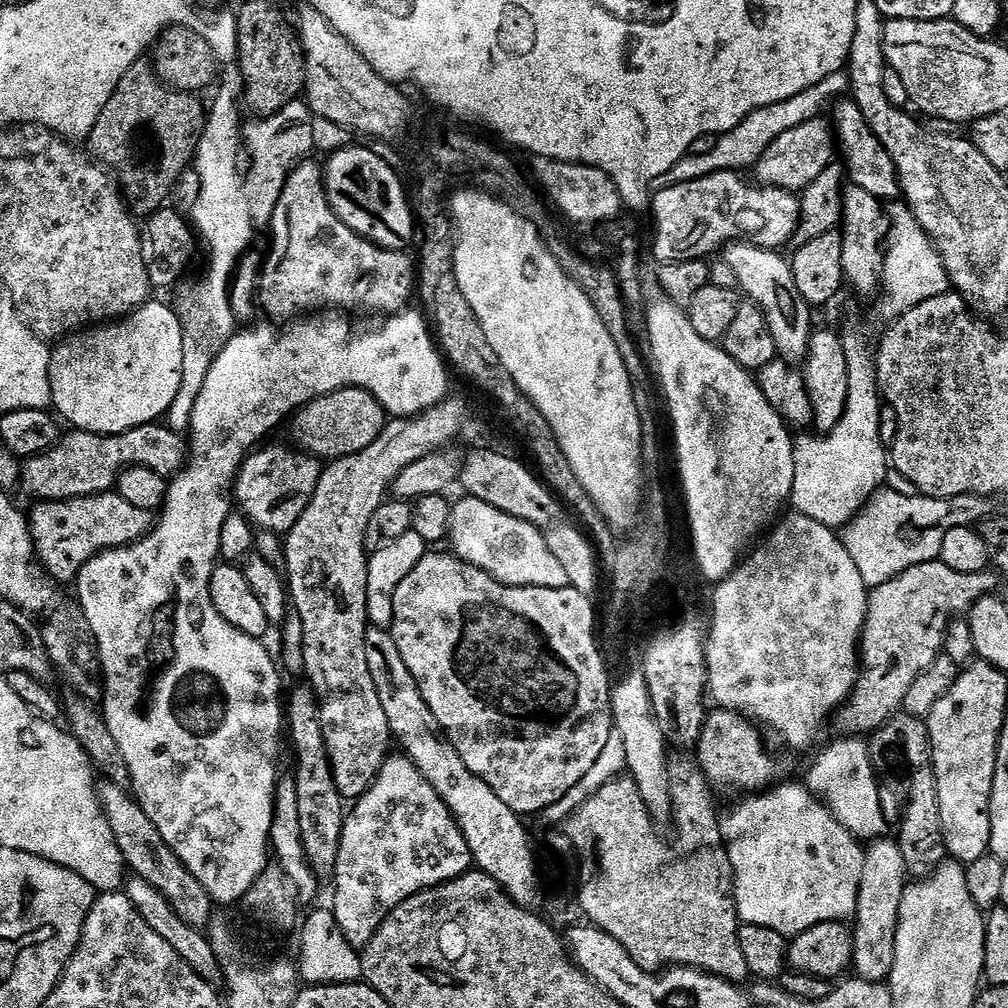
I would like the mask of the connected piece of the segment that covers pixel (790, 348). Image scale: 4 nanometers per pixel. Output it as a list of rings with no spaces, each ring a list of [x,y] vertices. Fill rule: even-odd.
[[[733,242],[722,252],[723,260],[734,269],[734,274],[738,277],[739,291],[751,303],[757,304],[762,314],[766,314],[766,326],[770,326],[770,332],[774,334],[777,353],[789,362],[800,362],[807,357],[812,341],[814,312],[802,298],[802,294],[798,294],[798,282],[794,282],[794,270],[789,257],[780,255],[784,254],[747,242]]]

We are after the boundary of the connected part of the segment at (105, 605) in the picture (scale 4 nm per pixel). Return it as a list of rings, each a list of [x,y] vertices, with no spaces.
[[[405,310],[405,311],[403,311],[403,312],[398,312],[398,313],[395,313],[395,314],[392,314],[392,315],[389,315],[389,316],[388,316],[388,317],[387,317],[387,319],[385,319],[385,320],[388,320],[388,321],[386,321],[386,322],[385,322],[385,324],[380,324],[380,325],[378,325],[378,326],[377,326],[377,328],[372,328],[372,329],[370,329],[370,330],[369,330],[369,332],[360,332],[360,333],[358,333],[358,334],[357,334],[357,336],[352,336],[352,328],[351,328],[351,326],[350,326],[350,325],[348,325],[348,324],[347,324],[347,322],[346,322],[346,321],[344,321],[344,320],[343,320],[343,318],[342,318],[342,317],[340,317],[340,316],[343,316],[343,315],[340,315],[340,314],[312,314],[312,315],[309,315],[309,316],[308,316],[308,317],[307,317],[307,318],[300,318],[300,319],[297,319],[297,320],[296,320],[296,321],[295,321],[295,322],[288,322],[288,323],[285,323],[285,324],[284,324],[284,325],[283,325],[283,327],[281,327],[281,328],[284,328],[284,329],[282,329],[282,330],[281,330],[281,332],[275,332],[275,330],[274,330],[274,329],[272,329],[272,328],[271,328],[271,326],[272,326],[272,327],[273,327],[273,325],[272,325],[272,324],[271,324],[271,323],[268,323],[268,324],[269,324],[269,325],[268,325],[268,324],[260,324],[260,325],[258,325],[258,326],[257,326],[257,328],[248,328],[248,329],[246,329],[246,330],[245,330],[245,332],[242,332],[242,330],[240,330],[240,331],[237,331],[237,332],[236,332],[236,333],[235,333],[235,334],[234,334],[234,335],[233,335],[233,336],[231,336],[231,338],[230,338],[230,339],[228,339],[228,341],[227,341],[227,342],[226,342],[226,346],[225,346],[225,347],[224,347],[224,349],[223,349],[223,350],[222,350],[222,351],[221,351],[221,352],[220,352],[220,353],[219,353],[219,354],[217,354],[217,356],[216,356],[216,357],[215,357],[215,358],[214,358],[214,362],[213,362],[213,363],[212,363],[212,365],[211,365],[211,366],[210,366],[210,374],[206,374],[206,382],[202,382],[202,394],[198,394],[198,402],[194,402],[194,414],[193,414],[193,415],[192,415],[192,426],[191,426],[191,429],[190,429],[190,455],[189,455],[189,456],[188,456],[188,457],[187,457],[187,460],[186,460],[186,463],[185,463],[185,465],[184,465],[184,467],[183,467],[183,468],[181,468],[181,469],[180,469],[180,471],[179,471],[179,472],[177,472],[177,473],[176,473],[176,475],[175,475],[175,476],[173,476],[173,477],[171,477],[171,480],[170,480],[170,483],[169,483],[169,485],[168,485],[168,493],[167,493],[167,494],[166,494],[166,498],[165,498],[165,499],[164,499],[164,507],[163,507],[163,508],[161,508],[161,509],[159,509],[159,512],[158,512],[158,522],[157,522],[157,524],[155,524],[155,525],[154,525],[154,527],[152,527],[152,531],[150,531],[150,532],[147,532],[147,534],[146,534],[146,535],[144,535],[144,536],[143,536],[143,537],[142,537],[142,538],[141,538],[141,540],[140,540],[140,541],[138,541],[138,542],[137,542],[137,543],[136,543],[136,544],[130,544],[130,545],[128,545],[128,547],[126,547],[126,548],[112,548],[112,549],[111,549],[111,550],[109,550],[109,552],[100,552],[100,553],[99,553],[99,554],[98,554],[98,555],[97,555],[97,556],[95,556],[95,558],[93,558],[93,560],[91,560],[91,561],[90,561],[90,562],[86,562],[86,563],[85,563],[85,564],[83,564],[83,565],[82,565],[82,566],[81,566],[81,567],[80,567],[80,574],[79,574],[79,576],[77,576],[77,577],[76,577],[76,579],[75,579],[75,581],[74,581],[74,589],[75,589],[75,588],[76,588],[76,592],[77,592],[77,594],[78,594],[78,595],[80,595],[80,597],[78,597],[78,603],[79,603],[79,605],[80,605],[80,609],[81,609],[81,610],[82,610],[82,611],[83,611],[83,612],[84,612],[84,617],[85,617],[85,618],[86,618],[86,622],[87,622],[87,623],[88,623],[88,631],[89,631],[89,632],[91,632],[91,634],[92,634],[92,639],[93,639],[93,641],[94,641],[94,647],[95,647],[95,650],[96,650],[96,655],[97,655],[97,657],[98,657],[98,659],[99,659],[99,662],[100,662],[100,670],[101,670],[101,673],[102,673],[102,679],[103,679],[103,681],[104,681],[104,695],[103,695],[103,697],[102,697],[102,715],[103,715],[103,718],[104,718],[104,721],[105,721],[105,722],[106,722],[106,726],[107,726],[107,727],[108,727],[108,729],[109,729],[109,730],[110,730],[110,738],[114,738],[114,739],[116,739],[116,741],[118,741],[118,750],[122,750],[122,758],[126,758],[126,766],[127,766],[127,767],[128,767],[128,769],[129,769],[129,770],[130,770],[130,778],[131,778],[131,779],[132,779],[132,782],[131,782],[131,785],[130,785],[130,791],[131,791],[131,793],[132,793],[132,795],[133,795],[133,797],[134,797],[134,798],[135,798],[135,800],[136,800],[136,801],[137,801],[137,802],[138,802],[138,803],[140,803],[140,805],[141,805],[141,806],[142,806],[142,810],[143,810],[143,811],[144,811],[144,813],[145,813],[145,814],[146,814],[146,818],[150,818],[150,822],[154,822],[154,826],[158,826],[158,834],[162,834],[162,839],[163,839],[163,840],[165,840],[165,842],[166,842],[166,846],[170,846],[170,850],[174,850],[174,854],[178,854],[178,858],[182,858],[182,866],[186,866],[186,870],[190,870],[190,874],[194,874],[194,878],[198,878],[198,882],[202,882],[202,887],[203,887],[203,889],[205,889],[205,890],[206,890],[206,894],[210,894],[210,898],[211,898],[211,899],[212,899],[212,902],[213,902],[213,905],[216,905],[216,906],[220,906],[220,904],[236,904],[236,905],[239,905],[239,904],[240,904],[240,903],[241,903],[241,901],[243,901],[243,898],[244,898],[244,896],[245,896],[245,894],[247,894],[247,892],[248,892],[248,891],[249,891],[249,890],[250,890],[250,886],[254,886],[254,882],[255,882],[255,881],[256,881],[256,880],[257,880],[257,878],[259,878],[259,877],[260,877],[260,875],[262,875],[262,873],[263,873],[263,872],[264,872],[264,870],[265,870],[265,868],[267,868],[267,867],[268,867],[268,865],[269,865],[269,863],[270,863],[270,826],[271,826],[271,825],[272,825],[272,815],[273,815],[273,814],[274,814],[274,794],[275,794],[275,793],[276,793],[276,782],[277,782],[277,780],[279,780],[279,779],[280,779],[280,777],[281,777],[281,775],[282,775],[282,769],[280,769],[280,743],[282,743],[282,742],[283,742],[283,740],[284,740],[284,743],[285,743],[285,740],[286,740],[286,708],[285,708],[285,705],[284,705],[284,704],[283,704],[283,703],[282,703],[282,696],[281,696],[281,700],[280,700],[280,672],[281,672],[281,669],[280,669],[280,668],[279,668],[279,667],[278,667],[278,664],[277,664],[277,668],[278,668],[278,669],[276,669],[276,664],[275,664],[275,662],[274,662],[274,661],[272,661],[272,656],[271,656],[271,654],[270,654],[270,653],[268,653],[268,652],[267,652],[267,650],[266,650],[266,649],[264,649],[264,648],[263,648],[263,646],[262,646],[262,645],[260,645],[260,644],[263,644],[263,643],[261,643],[261,641],[260,641],[260,640],[259,640],[259,639],[257,639],[257,637],[254,637],[254,636],[247,636],[247,635],[246,635],[246,634],[242,634],[242,630],[238,630],[238,629],[237,629],[237,628],[235,628],[235,627],[234,627],[234,626],[230,626],[230,622],[226,622],[226,618],[222,618],[222,614],[218,614],[218,610],[214,610],[214,602],[213,602],[213,601],[212,601],[212,599],[211,599],[211,598],[210,598],[210,578],[211,578],[211,577],[212,577],[212,571],[213,571],[213,570],[214,570],[214,569],[216,569],[216,566],[217,566],[217,563],[218,563],[218,561],[219,561],[219,560],[220,560],[220,559],[221,559],[221,554],[220,554],[220,539],[221,539],[221,538],[222,538],[222,522],[226,522],[226,518],[227,518],[227,517],[228,517],[228,516],[229,516],[229,515],[230,515],[230,508],[228,508],[228,500],[227,500],[227,498],[226,498],[226,497],[224,497],[224,495],[226,495],[226,494],[227,494],[227,492],[228,492],[228,495],[229,495],[229,493],[231,493],[231,492],[232,492],[232,491],[233,491],[233,488],[234,488],[234,485],[235,485],[235,483],[236,483],[236,475],[237,475],[237,474],[239,474],[239,473],[240,473],[240,466],[241,466],[241,464],[243,464],[243,462],[244,462],[244,457],[245,457],[245,456],[247,456],[247,455],[249,455],[249,453],[251,453],[251,452],[252,452],[252,451],[253,451],[253,449],[255,449],[255,448],[256,448],[256,447],[257,447],[257,445],[259,445],[259,444],[260,444],[260,443],[261,443],[261,441],[260,441],[260,442],[259,442],[259,440],[260,440],[260,439],[262,439],[262,438],[263,438],[263,436],[264,436],[264,435],[266,435],[266,434],[267,434],[267,432],[272,432],[272,431],[274,431],[274,430],[275,430],[275,428],[276,428],[276,427],[278,427],[278,426],[279,426],[279,424],[280,424],[280,423],[282,423],[282,422],[283,422],[283,420],[284,420],[284,419],[285,419],[285,420],[284,420],[284,423],[285,423],[285,421],[287,421],[287,420],[288,420],[288,419],[289,419],[289,417],[291,417],[291,416],[292,416],[292,415],[293,415],[293,414],[295,414],[295,413],[297,413],[297,412],[299,412],[299,411],[300,411],[300,409],[301,409],[301,408],[303,408],[303,407],[304,407],[304,405],[306,405],[306,404],[309,404],[309,403],[310,403],[310,402],[311,402],[311,401],[312,401],[312,400],[314,400],[314,399],[316,399],[316,397],[318,397],[318,396],[325,396],[325,395],[326,395],[326,394],[330,394],[330,393],[331,393],[331,392],[337,392],[337,391],[338,391],[338,390],[342,390],[342,389],[343,389],[343,388],[361,388],[361,389],[362,389],[362,390],[366,390],[366,391],[367,391],[367,392],[369,392],[369,393],[370,393],[370,394],[374,394],[374,398],[378,398],[378,402],[379,402],[379,403],[380,403],[380,405],[382,405],[382,407],[383,407],[383,408],[384,408],[384,411],[385,411],[385,413],[388,413],[388,414],[389,414],[389,415],[390,415],[390,416],[391,416],[391,417],[394,417],[394,418],[399,418],[399,417],[402,417],[402,416],[417,416],[417,415],[418,415],[418,414],[422,414],[422,413],[423,413],[423,412],[425,412],[425,411],[426,411],[426,410],[430,410],[430,409],[431,409],[431,408],[432,408],[432,407],[433,407],[433,406],[434,406],[434,405],[435,405],[435,404],[438,404],[438,403],[440,403],[440,401],[441,401],[441,400],[443,400],[443,399],[445,399],[445,397],[447,397],[447,396],[448,396],[448,395],[449,395],[449,392],[448,392],[448,372],[449,372],[449,369],[448,369],[448,368],[447,368],[447,367],[446,367],[446,360],[445,360],[445,357],[444,357],[444,356],[443,356],[443,355],[442,355],[442,352],[441,352],[441,349],[440,349],[440,348],[439,348],[439,347],[438,347],[438,344],[437,344],[437,341],[436,341],[436,340],[435,340],[435,339],[434,339],[434,336],[433,336],[433,333],[432,333],[432,336],[431,336],[431,334],[430,334],[430,333],[428,333],[428,326],[429,326],[429,328],[430,328],[430,324],[429,324],[429,321],[428,321],[428,320],[427,320],[427,322],[426,322],[426,321],[424,321],[424,316],[423,316],[423,314],[422,314],[422,313],[420,313],[420,312],[412,312],[412,311],[413,311],[413,310]]]

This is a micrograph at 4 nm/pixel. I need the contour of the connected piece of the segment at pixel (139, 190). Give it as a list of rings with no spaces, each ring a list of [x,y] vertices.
[[[142,58],[122,74],[110,102],[102,106],[86,148],[120,185],[133,217],[147,218],[165,207],[180,175],[195,161],[206,119],[206,104],[200,99],[199,95],[169,88],[156,75],[155,67]]]

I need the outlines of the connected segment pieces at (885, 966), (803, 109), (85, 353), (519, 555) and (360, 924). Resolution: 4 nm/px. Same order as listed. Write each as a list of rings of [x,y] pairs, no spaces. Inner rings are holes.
[[[888,839],[871,841],[864,852],[862,882],[858,890],[852,933],[854,954],[851,971],[859,979],[869,980],[875,984],[887,981],[894,970],[894,942],[898,934],[898,910],[902,906],[904,889],[910,883],[908,867],[902,858],[900,845],[895,839]]]
[[[847,71],[830,74],[818,86],[810,86],[810,90],[802,90],[802,94],[794,94],[794,98],[786,98],[786,102],[774,102],[774,106],[766,106],[754,110],[754,114],[747,116],[734,130],[723,133],[717,139],[714,150],[710,154],[689,155],[680,160],[672,167],[670,180],[673,184],[681,184],[683,180],[691,180],[697,176],[709,176],[715,172],[738,172],[743,173],[744,168],[755,169],[756,163],[770,150],[770,145],[786,130],[794,130],[794,126],[802,126],[802,122],[810,122],[821,115],[824,107],[827,109],[833,102],[841,99],[844,92],[850,88],[850,76]]]
[[[149,302],[115,322],[83,329],[61,339],[51,349],[51,353],[48,371],[52,391],[51,407],[61,421],[69,420],[73,429],[82,432],[113,436],[143,424],[157,423],[167,417],[182,386],[182,326],[171,303]]]
[[[465,495],[463,499],[452,504],[448,527],[448,540],[455,555],[468,564],[478,566],[503,584],[512,584],[516,588],[568,587],[566,574],[558,558],[550,554],[550,546],[546,546],[541,529],[502,510],[494,510],[494,506],[473,496]]]
[[[403,754],[389,755],[385,760],[382,770],[376,776],[374,781],[368,788],[368,793],[360,797],[351,805],[350,811],[344,817],[344,829],[342,830],[342,842],[338,850],[338,866],[334,877],[334,885],[336,889],[332,892],[332,904],[330,903],[330,911],[334,914],[334,918],[338,922],[338,926],[342,930],[342,934],[346,938],[346,942],[357,950],[362,950],[374,938],[374,934],[382,926],[382,922],[387,920],[389,914],[399,906],[402,902],[406,902],[406,898],[410,898],[414,894],[423,892],[425,888],[437,888],[440,884],[450,882],[454,878],[464,875],[473,867],[472,855],[470,854],[470,846],[466,846],[466,838],[462,834],[462,830],[456,824],[455,818],[450,814],[450,810],[442,798],[438,798],[438,792],[434,790],[434,786],[430,786],[430,782],[426,782],[426,778],[422,778],[422,774],[415,768]]]

